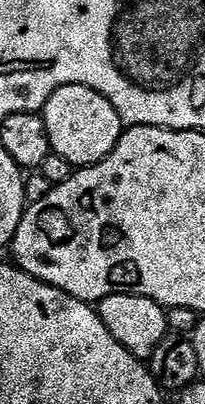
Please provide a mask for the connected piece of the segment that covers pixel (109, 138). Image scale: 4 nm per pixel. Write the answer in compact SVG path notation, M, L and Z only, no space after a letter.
M72 84L63 86L51 94L43 109L47 138L53 147L52 155L67 158L74 169L88 168L107 157L115 150L123 131L123 125L115 106L95 90Z

